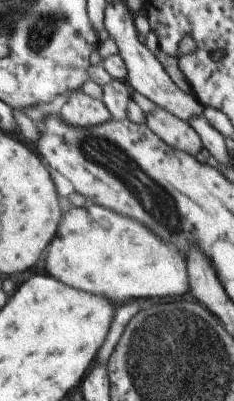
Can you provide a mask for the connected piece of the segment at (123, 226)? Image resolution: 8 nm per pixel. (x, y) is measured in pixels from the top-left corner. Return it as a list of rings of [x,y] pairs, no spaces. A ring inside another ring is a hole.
[[[87,203],[65,213],[55,239],[45,247],[43,269],[53,279],[87,293],[101,293],[113,303],[145,297],[179,297],[187,291],[185,259],[177,249],[165,245],[141,223]]]

